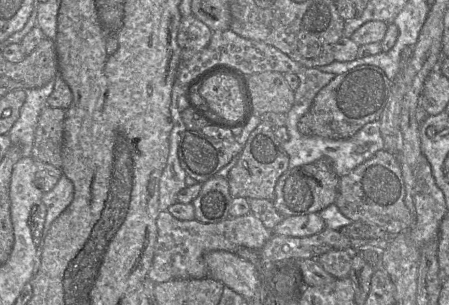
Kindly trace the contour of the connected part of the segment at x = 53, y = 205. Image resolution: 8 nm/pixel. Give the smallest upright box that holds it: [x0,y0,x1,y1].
[33,174,74,276]

